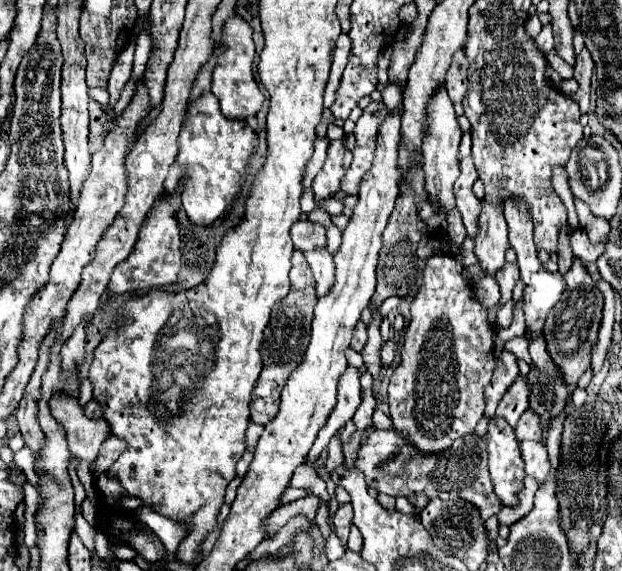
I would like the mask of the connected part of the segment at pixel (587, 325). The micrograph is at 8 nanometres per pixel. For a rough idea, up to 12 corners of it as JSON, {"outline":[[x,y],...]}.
{"outline":[[575,265],[547,315],[547,353],[569,391],[589,369],[603,295]]}

